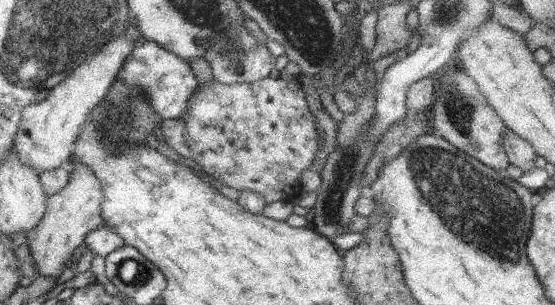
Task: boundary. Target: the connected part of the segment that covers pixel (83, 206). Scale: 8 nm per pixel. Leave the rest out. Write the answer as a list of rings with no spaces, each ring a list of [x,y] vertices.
[[[74,161],[68,185],[56,192],[56,195],[47,197],[46,212],[41,216],[39,223],[27,232],[27,241],[39,276],[60,276],[66,268],[65,262],[70,259],[75,249],[84,243],[86,235],[103,226],[103,200],[102,185],[92,174],[92,169],[84,163]]]

